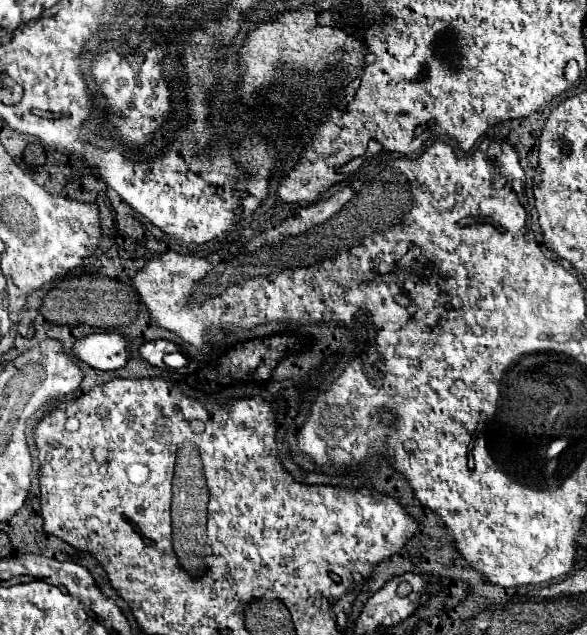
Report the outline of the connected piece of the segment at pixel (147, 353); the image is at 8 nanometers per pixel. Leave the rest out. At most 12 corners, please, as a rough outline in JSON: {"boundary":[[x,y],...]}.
{"boundary":[[153,340],[139,348],[151,366],[165,368],[163,356],[179,352],[169,340]]}

